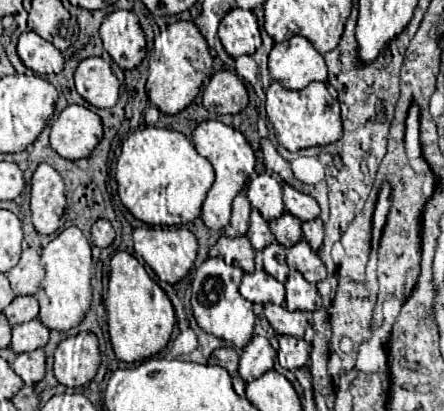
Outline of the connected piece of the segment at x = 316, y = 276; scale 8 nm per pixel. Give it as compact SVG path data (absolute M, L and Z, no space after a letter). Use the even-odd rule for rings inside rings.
M300 240L296 246L290 248L290 254L296 260L296 270L308 280L308 282L320 282L326 278L326 266L318 258L318 254L306 244L306 240Z

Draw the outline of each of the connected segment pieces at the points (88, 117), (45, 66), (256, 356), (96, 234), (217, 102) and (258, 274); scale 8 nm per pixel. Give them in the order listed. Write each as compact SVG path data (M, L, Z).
M72 104L60 112L50 128L52 148L68 160L90 156L102 138L102 120L86 106Z
M24 32L18 40L18 56L36 74L58 74L64 66L62 52L40 38L36 32Z
M254 336L252 342L240 354L240 368L238 368L240 376L246 382L256 380L274 366L274 356L276 352L270 346L270 342L264 336Z
M96 220L92 224L92 242L98 246L98 248L106 248L112 244L114 240L114 228L108 220Z
M216 72L202 94L204 108L214 114L238 114L248 104L248 92L236 72Z
M262 268L252 274L244 274L240 282L240 294L254 304L282 304L284 302L284 284L274 280Z

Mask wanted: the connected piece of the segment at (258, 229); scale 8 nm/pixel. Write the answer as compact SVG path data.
M254 208L252 216L250 216L250 230L248 230L248 240L252 242L252 246L256 250L264 250L268 244L274 242L274 236L268 228L268 222L260 216L260 212Z

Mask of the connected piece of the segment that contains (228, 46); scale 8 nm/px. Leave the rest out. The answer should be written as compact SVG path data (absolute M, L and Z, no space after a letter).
M234 8L230 10L218 26L218 36L224 50L232 56L252 56L260 48L260 28L258 20L250 10Z

